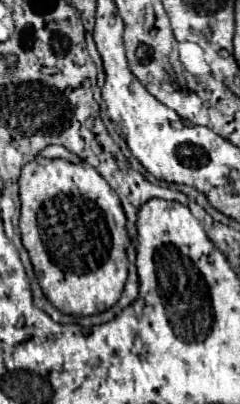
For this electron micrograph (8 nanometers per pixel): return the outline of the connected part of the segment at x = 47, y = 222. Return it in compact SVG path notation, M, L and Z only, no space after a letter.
M49 145L23 167L19 177L19 197L21 239L45 297L65 315L95 315L101 309L113 307L127 281L129 235L125 211L109 183L75 153L61 145Z

